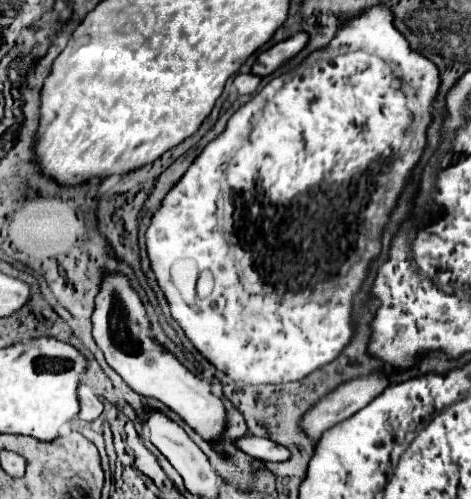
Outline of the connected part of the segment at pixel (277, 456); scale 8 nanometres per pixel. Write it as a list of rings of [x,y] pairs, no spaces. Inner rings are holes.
[[[241,436],[233,444],[237,450],[241,450],[241,452],[245,452],[257,460],[263,460],[263,462],[281,462],[281,460],[289,458],[289,450],[285,450],[283,446],[279,446],[267,438]]]

